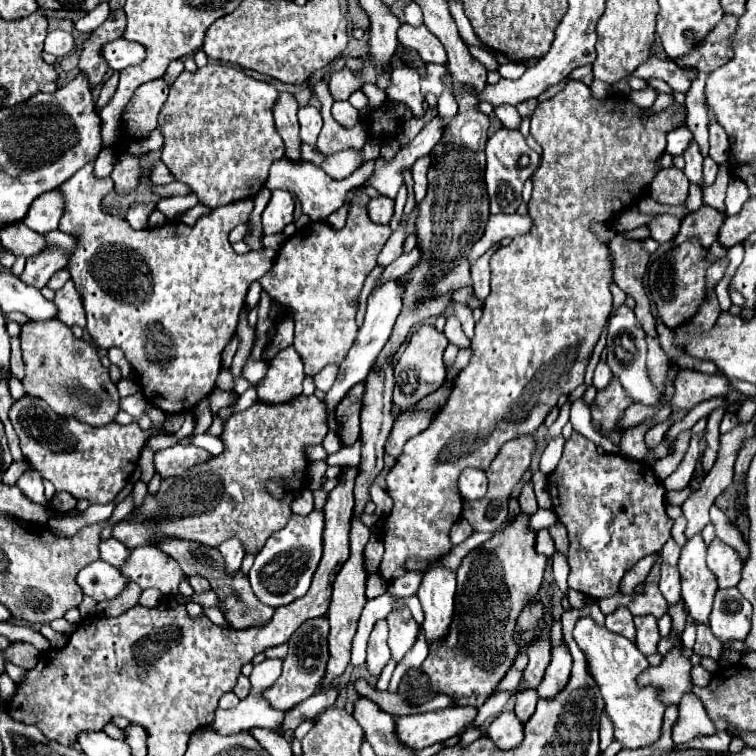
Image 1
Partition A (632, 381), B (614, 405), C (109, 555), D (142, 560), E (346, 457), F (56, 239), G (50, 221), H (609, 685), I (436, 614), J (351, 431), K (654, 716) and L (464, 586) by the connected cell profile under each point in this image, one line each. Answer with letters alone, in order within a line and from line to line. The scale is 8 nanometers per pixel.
A
B
C
D
E
F
G
H K
I
J
L

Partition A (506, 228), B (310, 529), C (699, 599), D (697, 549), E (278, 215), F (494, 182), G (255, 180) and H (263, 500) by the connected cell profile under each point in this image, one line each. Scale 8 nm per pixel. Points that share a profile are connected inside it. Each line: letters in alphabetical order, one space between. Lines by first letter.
A
B
C D
E
F
G
H

